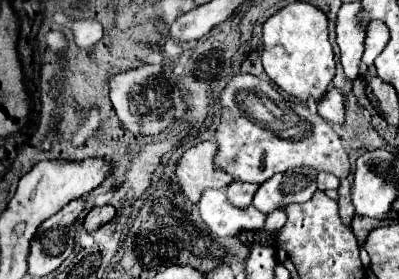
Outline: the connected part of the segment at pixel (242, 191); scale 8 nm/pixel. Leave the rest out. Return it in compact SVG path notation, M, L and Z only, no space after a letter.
M232 182L226 186L226 198L232 202L236 208L248 208L252 204L252 196L258 190L256 184L242 184L242 182Z

